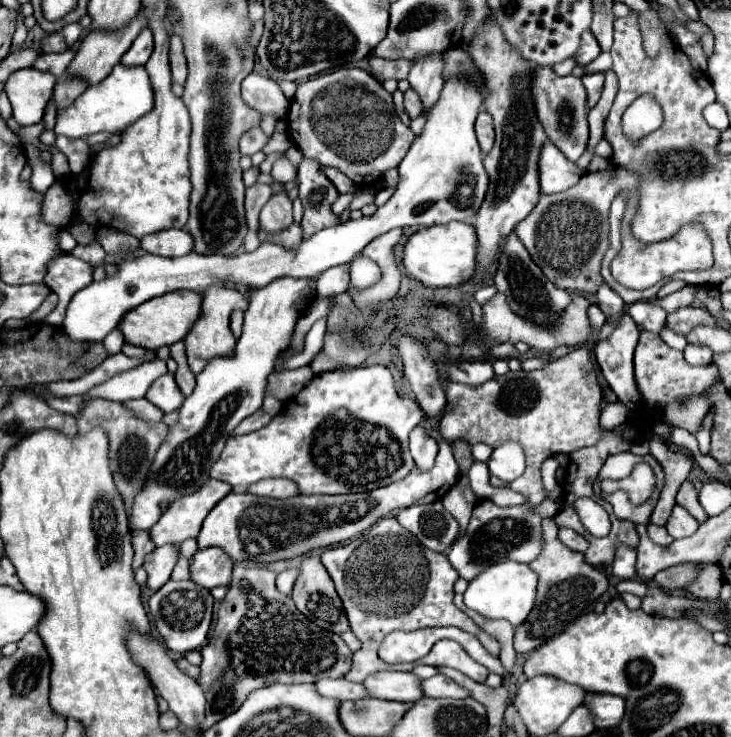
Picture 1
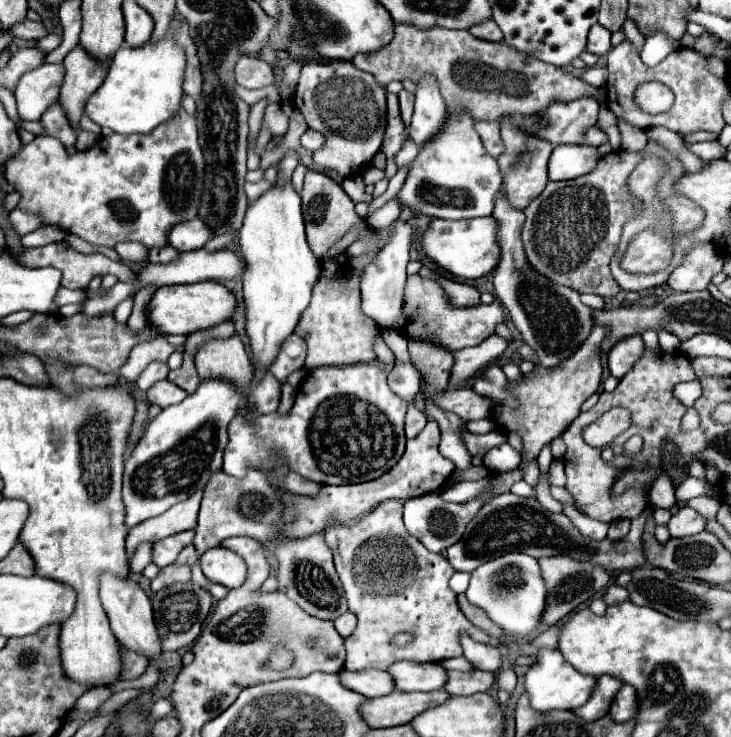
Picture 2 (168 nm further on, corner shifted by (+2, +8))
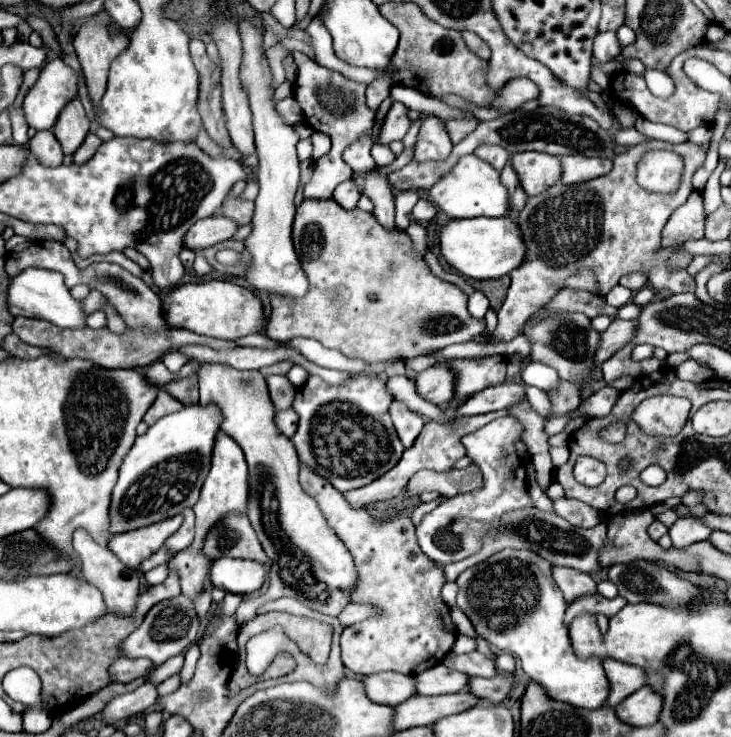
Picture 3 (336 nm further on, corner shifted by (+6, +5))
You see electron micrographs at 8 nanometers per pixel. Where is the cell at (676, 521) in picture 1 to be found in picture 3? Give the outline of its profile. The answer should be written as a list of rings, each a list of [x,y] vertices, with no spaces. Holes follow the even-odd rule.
[[[677,519],[669,529],[675,547],[689,547],[693,543],[705,541],[711,535],[711,529],[703,525],[699,519]]]

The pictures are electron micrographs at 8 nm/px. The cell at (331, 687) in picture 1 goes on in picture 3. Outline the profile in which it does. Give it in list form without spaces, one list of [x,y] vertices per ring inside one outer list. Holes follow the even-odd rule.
[[[385,671],[385,673],[375,673],[375,675],[365,677],[365,691],[373,703],[393,705],[393,707],[417,693],[415,677],[401,675],[395,671]]]

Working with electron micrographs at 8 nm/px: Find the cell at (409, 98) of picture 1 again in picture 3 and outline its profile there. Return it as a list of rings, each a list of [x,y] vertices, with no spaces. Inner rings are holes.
[[[393,103],[393,107],[389,109],[389,113],[383,119],[383,125],[379,129],[379,137],[377,143],[381,145],[389,145],[391,141],[399,141],[403,139],[403,135],[407,133],[411,121],[407,117],[407,107],[403,103]]]

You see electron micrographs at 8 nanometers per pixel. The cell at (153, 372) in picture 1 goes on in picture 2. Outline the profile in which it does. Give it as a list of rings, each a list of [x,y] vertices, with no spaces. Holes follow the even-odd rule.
[[[151,362],[143,372],[141,376],[137,378],[137,388],[139,390],[149,390],[157,380],[163,380],[167,378],[167,372],[169,372],[169,366],[165,362]]]

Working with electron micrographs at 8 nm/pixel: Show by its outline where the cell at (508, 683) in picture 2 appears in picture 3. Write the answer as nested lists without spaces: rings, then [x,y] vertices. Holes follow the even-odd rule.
[[[471,651],[465,655],[457,655],[457,653],[449,653],[443,663],[451,669],[457,669],[469,677],[493,677],[495,675],[495,663],[491,661],[491,657],[479,653],[479,651]]]

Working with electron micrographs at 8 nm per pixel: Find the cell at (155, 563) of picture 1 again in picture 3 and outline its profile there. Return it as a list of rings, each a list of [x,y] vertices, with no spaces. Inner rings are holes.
[[[185,509],[183,511],[183,525],[179,527],[179,531],[173,537],[169,537],[169,541],[165,545],[173,553],[177,553],[177,551],[187,549],[193,543],[193,537],[195,537],[195,515],[193,515],[193,509]]]

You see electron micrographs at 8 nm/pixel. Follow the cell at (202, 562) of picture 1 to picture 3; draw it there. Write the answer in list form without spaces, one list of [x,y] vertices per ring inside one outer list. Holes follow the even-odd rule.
[[[217,559],[211,569],[209,577],[215,587],[225,589],[237,595],[249,595],[263,587],[265,583],[265,565],[257,561],[245,559]]]

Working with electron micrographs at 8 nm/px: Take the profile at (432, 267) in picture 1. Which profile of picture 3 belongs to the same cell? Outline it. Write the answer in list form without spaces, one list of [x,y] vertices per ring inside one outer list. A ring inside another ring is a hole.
[[[511,217],[453,219],[441,231],[441,251],[451,267],[455,267],[461,275],[471,279],[503,277],[503,275],[509,275],[513,269],[517,269],[525,261],[523,235]]]

